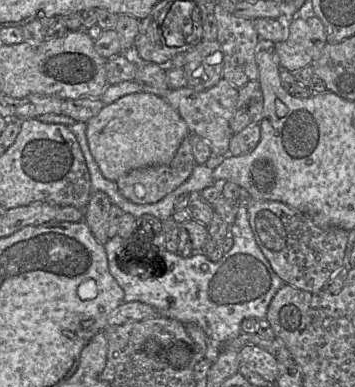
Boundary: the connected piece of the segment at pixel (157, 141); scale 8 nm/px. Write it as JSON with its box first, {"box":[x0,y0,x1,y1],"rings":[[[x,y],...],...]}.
{"box":[86,91,189,182],"rings":[[[143,91],[124,95],[105,105],[96,116],[86,122],[86,136],[90,152],[102,175],[115,182],[133,169],[169,164],[189,134],[186,122],[165,98]]]}

